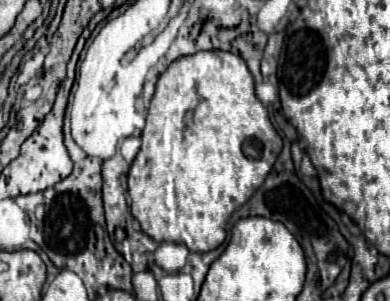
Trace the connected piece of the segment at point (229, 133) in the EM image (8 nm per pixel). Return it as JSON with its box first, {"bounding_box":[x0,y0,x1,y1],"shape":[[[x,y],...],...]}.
{"bounding_box":[128,51,282,253],"shape":[[[198,51],[194,55],[176,59],[160,75],[160,79],[156,83],[156,93],[154,93],[154,97],[150,101],[148,117],[146,117],[146,127],[142,131],[142,147],[140,147],[140,151],[138,151],[138,155],[132,161],[130,171],[128,171],[128,195],[132,199],[130,211],[132,211],[134,219],[140,223],[142,231],[146,235],[150,235],[156,243],[174,241],[174,243],[184,243],[190,251],[196,251],[196,253],[212,251],[212,249],[216,249],[226,239],[226,223],[228,223],[230,215],[238,207],[242,207],[252,197],[252,193],[264,183],[264,179],[266,179],[268,171],[272,169],[280,149],[282,149],[282,139],[276,133],[276,129],[272,127],[272,123],[268,119],[266,107],[258,101],[258,97],[254,93],[254,79],[252,79],[252,75],[250,75],[250,71],[248,71],[248,67],[246,67],[242,57],[238,57],[234,53],[226,53],[226,51]]]}

